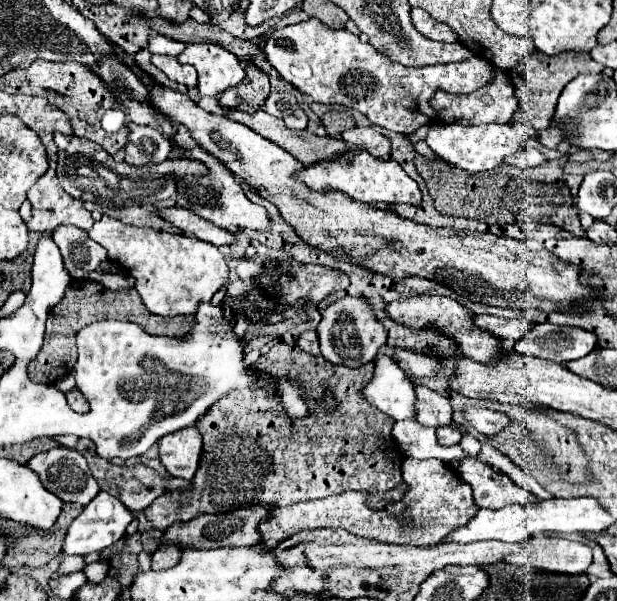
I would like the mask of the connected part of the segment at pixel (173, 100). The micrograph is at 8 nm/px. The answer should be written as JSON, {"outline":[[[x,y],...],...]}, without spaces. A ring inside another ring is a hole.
{"outline":[[[123,62],[125,66],[131,66],[133,70],[137,70],[137,74],[139,74],[139,78],[143,78],[143,84],[149,88],[149,94],[151,94],[151,98],[149,98],[149,104],[159,112],[159,114],[163,114],[165,118],[171,118],[171,122],[173,124],[183,124],[183,126],[187,126],[187,130],[191,132],[191,136],[197,140],[197,144],[203,148],[203,150],[207,150],[209,154],[213,154],[215,158],[219,158],[221,162],[223,162],[223,166],[227,166],[227,170],[231,170],[233,174],[239,174],[241,178],[245,178],[251,186],[255,186],[259,192],[261,192],[261,196],[265,196],[265,198],[269,198],[279,210],[281,210],[281,214],[283,214],[283,218],[295,228],[295,232],[307,242],[307,244],[313,244],[313,246],[319,246],[321,250],[325,250],[325,252],[335,252],[335,254],[339,254],[339,256],[349,256],[355,264],[361,264],[361,266],[367,266],[369,270],[373,270],[373,272],[381,272],[381,274],[389,274],[389,276],[395,276],[395,278],[403,278],[403,276],[411,276],[411,274],[419,274],[419,276],[423,276],[423,278],[431,278],[431,280],[437,280],[437,282],[445,282],[447,286],[451,286],[459,296],[463,296],[463,298],[469,298],[469,300],[473,300],[473,302],[481,302],[481,304],[489,304],[489,306],[503,306],[503,308],[543,308],[545,312],[555,312],[557,308],[561,310],[561,308],[565,308],[565,306],[569,306],[569,302],[571,300],[575,300],[577,296],[581,296],[581,294],[585,294],[589,288],[587,286],[583,286],[583,284],[579,284],[579,280],[577,280],[577,272],[579,272],[579,268],[575,266],[575,264],[569,264],[569,262],[563,262],[563,260],[559,260],[557,256],[553,256],[553,254],[549,254],[547,250],[543,250],[541,246],[537,246],[537,244],[533,244],[533,242],[519,242],[519,240],[511,240],[511,238],[503,238],[503,236],[493,236],[493,234],[489,234],[489,232],[473,232],[473,230],[467,230],[467,232],[455,232],[455,230],[451,230],[451,228],[433,228],[433,226],[427,226],[427,224],[419,224],[419,222],[413,222],[413,220],[407,220],[407,218],[399,218],[395,212],[391,212],[391,210],[377,210],[377,208],[371,208],[371,206],[367,206],[367,204],[363,204],[363,202],[357,202],[357,200],[351,200],[351,198],[347,198],[345,194],[341,194],[341,192],[313,192],[313,190],[309,190],[303,182],[299,182],[299,180],[295,180],[293,178],[293,174],[297,172],[297,170],[301,170],[303,168],[303,164],[301,162],[297,162],[291,154],[287,154],[283,148],[279,148],[277,144],[273,144],[273,142],[269,142],[269,140],[265,140],[263,136],[259,136],[257,132],[253,132],[251,128],[247,128],[247,126],[243,126],[243,124],[239,124],[239,122],[235,122],[235,120],[229,120],[229,118],[225,118],[223,114],[211,114],[211,112],[207,112],[207,110],[203,110],[197,102],[193,102],[187,94],[183,94],[183,92],[179,92],[179,90],[173,90],[173,88],[167,88],[167,86],[163,86],[163,84],[159,84],[155,78],[151,78],[149,74],[145,74],[145,72],[139,72],[139,68],[135,66],[135,64],[127,64],[127,62]]]}

